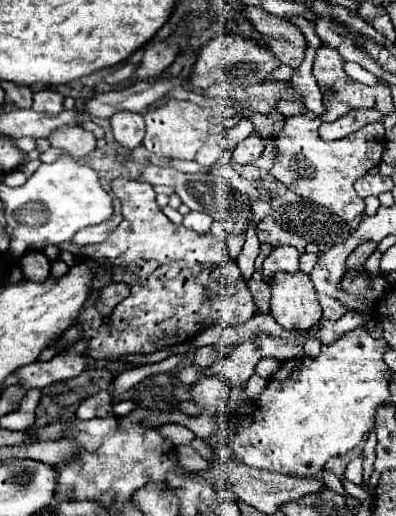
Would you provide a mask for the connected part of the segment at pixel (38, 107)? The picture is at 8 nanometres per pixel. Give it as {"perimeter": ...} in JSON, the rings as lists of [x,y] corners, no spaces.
{"perimeter":[[[41,89],[33,95],[33,109],[37,113],[59,115],[63,111],[63,99],[65,97],[53,89]]]}

